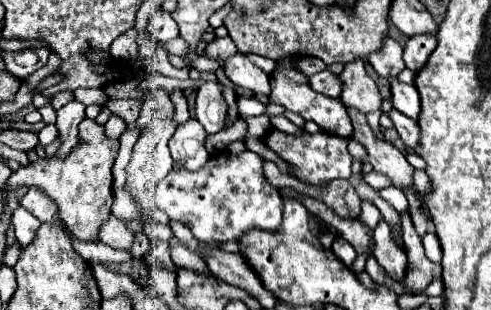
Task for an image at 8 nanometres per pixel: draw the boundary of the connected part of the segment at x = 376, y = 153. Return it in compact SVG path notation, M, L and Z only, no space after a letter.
M352 108L348 110L348 114L354 124L352 138L356 138L360 144L364 144L368 148L368 160L370 160L374 172L384 174L392 182L394 188L412 190L414 188L414 168L408 164L404 154L400 150L396 150L390 142L378 140L372 134L364 114L360 114Z

